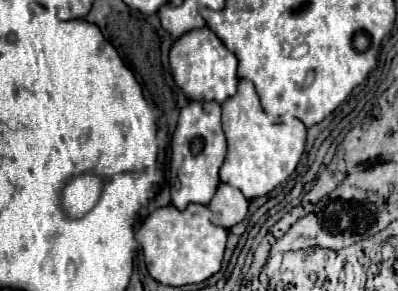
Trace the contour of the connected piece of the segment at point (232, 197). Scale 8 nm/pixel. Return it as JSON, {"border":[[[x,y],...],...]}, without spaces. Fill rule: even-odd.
{"border":[[[221,184],[217,188],[217,198],[213,196],[213,200],[209,204],[211,222],[229,230],[245,218],[247,206],[249,206],[249,200],[241,194],[239,188],[233,188],[229,184]]]}

